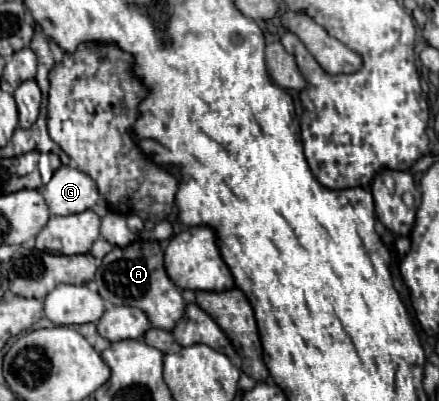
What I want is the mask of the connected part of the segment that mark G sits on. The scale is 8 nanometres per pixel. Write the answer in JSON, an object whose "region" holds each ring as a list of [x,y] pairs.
{"region":[[[62,165],[48,185],[40,187],[52,215],[74,215],[92,209],[98,201],[94,179],[76,167]]]}

